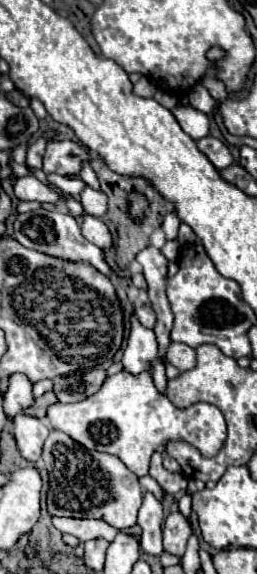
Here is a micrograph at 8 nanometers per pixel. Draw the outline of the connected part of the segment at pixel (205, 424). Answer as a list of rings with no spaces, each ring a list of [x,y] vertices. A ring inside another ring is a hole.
[[[153,367],[133,375],[119,371],[105,379],[101,389],[77,403],[55,403],[47,409],[47,417],[53,429],[67,433],[71,439],[87,449],[117,455],[137,477],[147,475],[149,461],[155,451],[165,453],[169,441],[185,441],[193,445],[203,457],[215,457],[227,437],[227,425],[223,413],[209,403],[197,403],[185,409],[175,407],[153,385]]]

